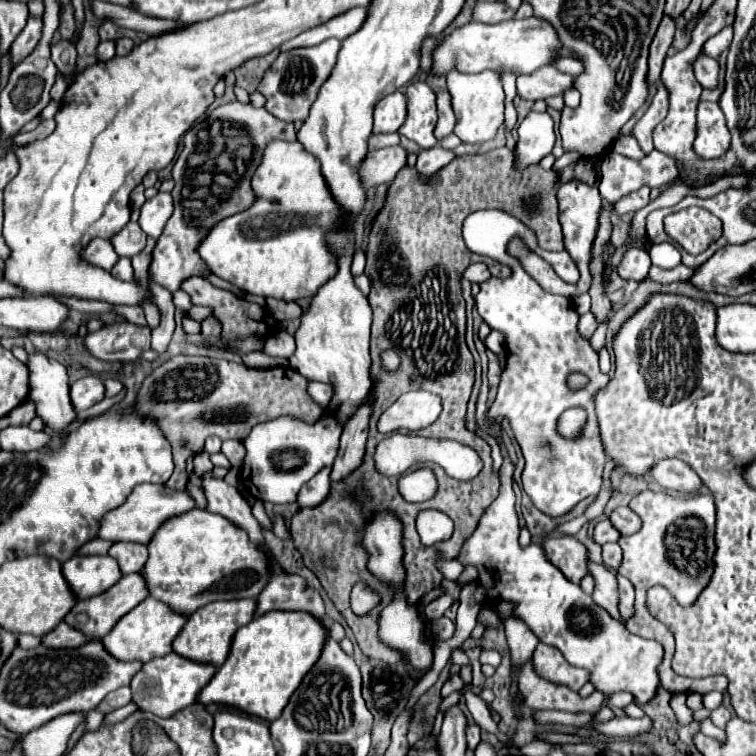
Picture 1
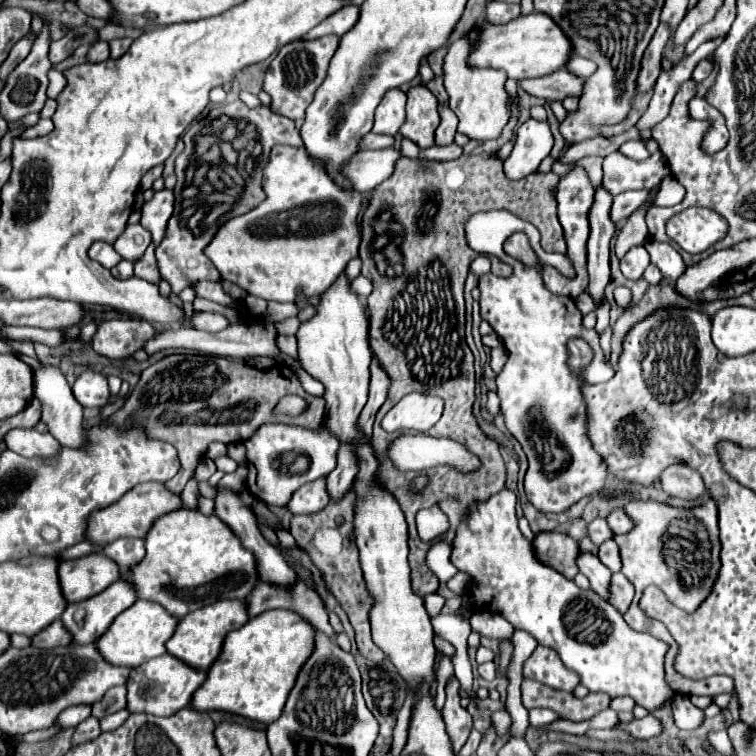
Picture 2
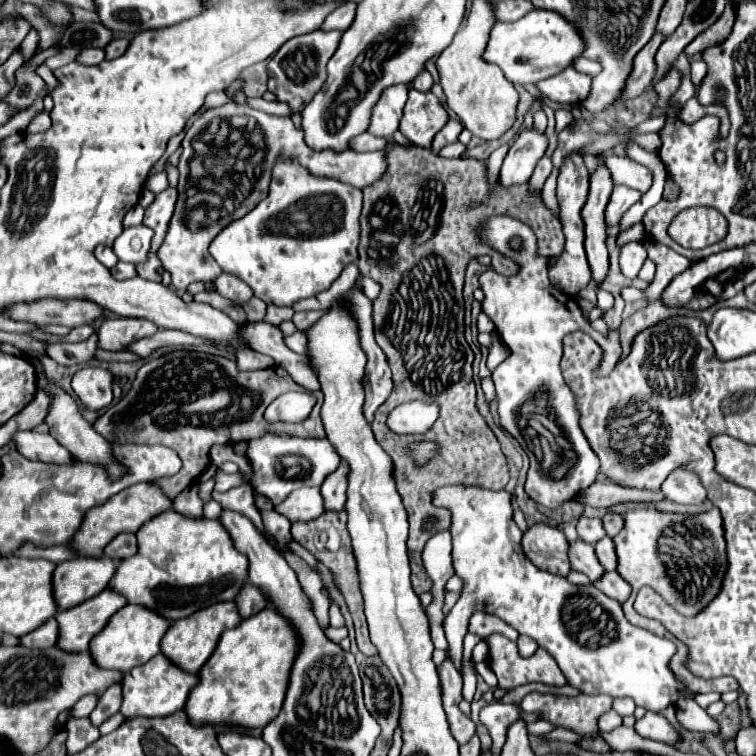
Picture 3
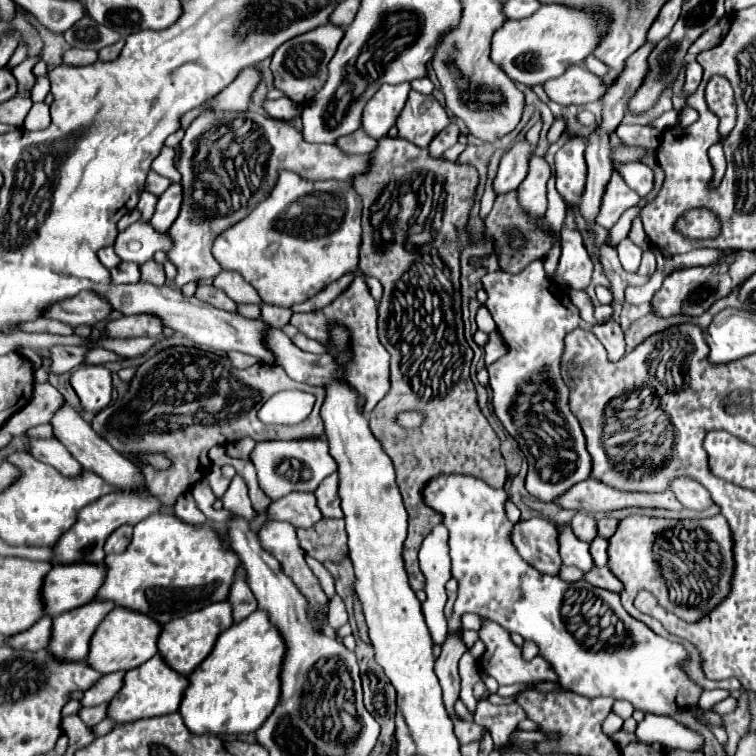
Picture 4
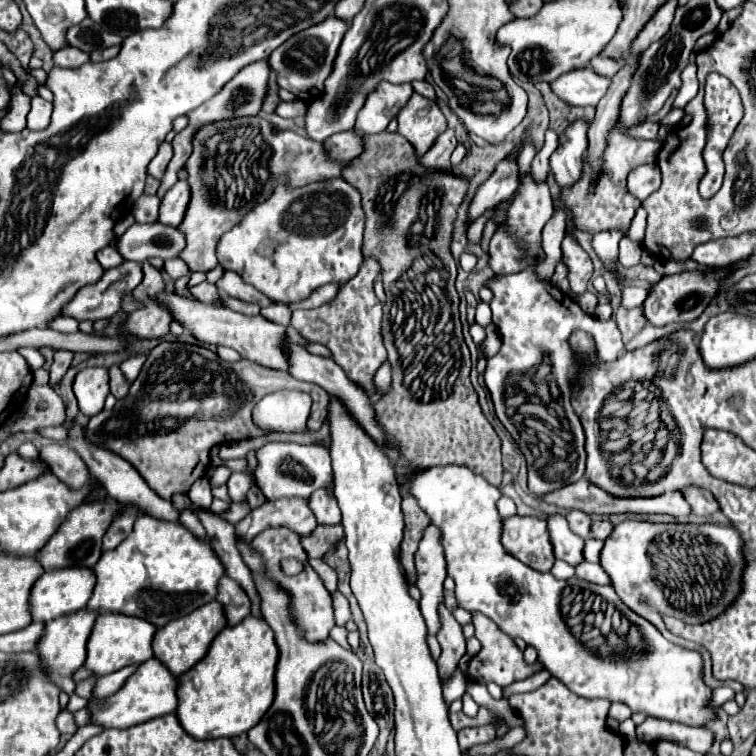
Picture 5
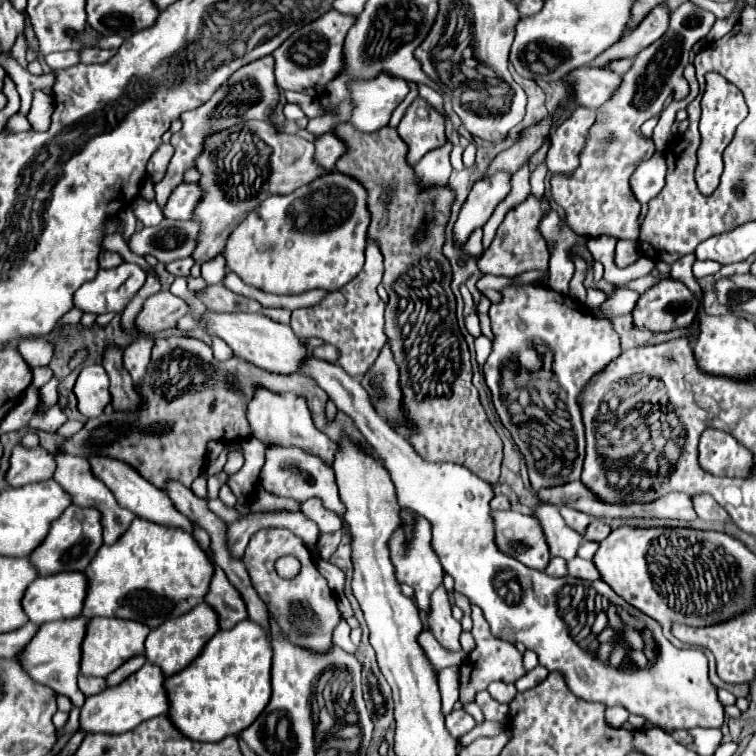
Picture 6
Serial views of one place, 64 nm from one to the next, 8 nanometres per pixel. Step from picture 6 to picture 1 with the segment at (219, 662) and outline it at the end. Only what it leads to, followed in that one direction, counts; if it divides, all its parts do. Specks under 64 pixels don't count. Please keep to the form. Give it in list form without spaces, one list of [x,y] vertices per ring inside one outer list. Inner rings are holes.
[[[266,612],[242,626],[234,640],[228,660],[218,668],[210,684],[200,692],[200,704],[226,704],[262,720],[276,720],[288,704],[302,678],[318,662],[326,644],[328,630],[308,612]]]

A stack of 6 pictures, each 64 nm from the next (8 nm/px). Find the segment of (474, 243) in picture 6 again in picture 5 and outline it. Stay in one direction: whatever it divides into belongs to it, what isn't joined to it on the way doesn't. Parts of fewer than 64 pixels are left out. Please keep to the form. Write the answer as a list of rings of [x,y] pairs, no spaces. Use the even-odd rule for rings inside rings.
[[[492,209],[487,211],[479,219],[477,219],[472,226],[470,226],[470,230],[468,230],[468,238],[470,238],[472,242],[480,242],[480,236],[482,236],[484,226],[492,213]]]

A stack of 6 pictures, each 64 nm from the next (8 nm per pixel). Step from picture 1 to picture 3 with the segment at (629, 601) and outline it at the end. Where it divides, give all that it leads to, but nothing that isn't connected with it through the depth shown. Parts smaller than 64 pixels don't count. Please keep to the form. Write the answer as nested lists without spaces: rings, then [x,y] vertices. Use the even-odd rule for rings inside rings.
[[[604,572],[604,580],[600,580],[600,584],[594,584],[598,586],[598,590],[602,590],[608,598],[624,604],[632,592],[630,584],[618,574],[618,572]],[[618,598],[624,598],[624,600],[618,600]]]

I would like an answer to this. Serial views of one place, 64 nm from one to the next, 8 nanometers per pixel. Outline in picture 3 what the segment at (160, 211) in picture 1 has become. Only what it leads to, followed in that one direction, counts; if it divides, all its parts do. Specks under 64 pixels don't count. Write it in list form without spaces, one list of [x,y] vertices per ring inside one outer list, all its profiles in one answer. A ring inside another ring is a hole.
[[[166,188],[164,192],[156,194],[154,202],[146,208],[144,214],[144,226],[154,230],[154,238],[152,238],[152,250],[160,248],[166,230],[168,230],[168,220],[172,218],[174,212],[174,204],[176,204],[176,188]]]

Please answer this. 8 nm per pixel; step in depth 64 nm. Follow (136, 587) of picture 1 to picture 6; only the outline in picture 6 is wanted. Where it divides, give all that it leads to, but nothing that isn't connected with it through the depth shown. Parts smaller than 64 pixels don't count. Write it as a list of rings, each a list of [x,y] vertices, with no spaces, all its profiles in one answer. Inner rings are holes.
[[[76,616],[76,618],[68,618],[68,620],[56,620],[56,622],[46,622],[40,626],[38,634],[32,638],[32,642],[26,646],[22,658],[24,668],[28,668],[30,676],[40,682],[50,686],[52,690],[56,690],[58,694],[64,694],[72,700],[74,708],[80,708],[84,704],[84,694],[78,690],[76,680],[80,674],[80,658],[82,658],[82,640],[86,634],[86,626],[88,626],[88,618],[84,616]]]

